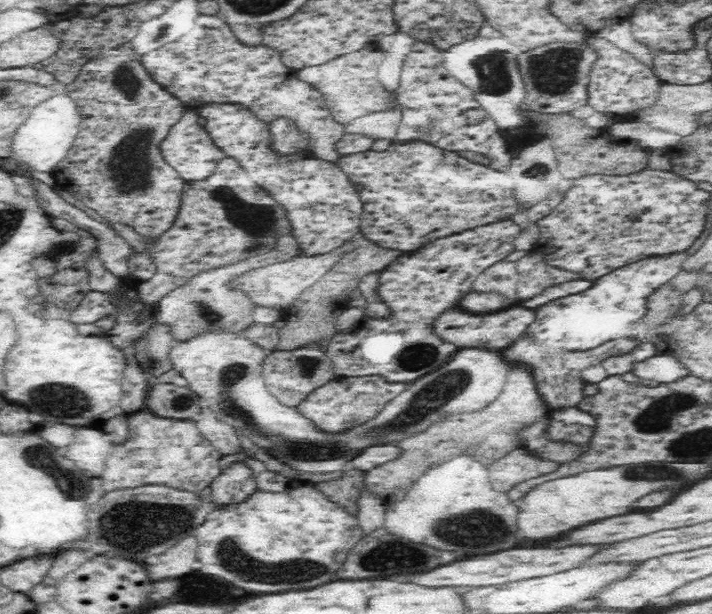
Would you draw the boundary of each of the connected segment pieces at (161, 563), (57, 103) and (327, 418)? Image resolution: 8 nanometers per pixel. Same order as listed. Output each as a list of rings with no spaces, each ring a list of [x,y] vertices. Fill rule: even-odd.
[[[192,536],[180,539],[176,546],[169,548],[161,555],[150,555],[144,565],[149,570],[153,581],[160,578],[174,578],[188,572],[199,570],[198,558],[199,540]]]
[[[61,88],[56,89],[48,100],[37,103],[30,118],[14,134],[14,152],[11,155],[24,164],[43,173],[55,173],[62,160],[66,159],[76,134],[81,128],[81,113],[77,102]]]
[[[382,376],[331,380],[313,390],[295,409],[304,418],[312,421],[312,425],[318,431],[328,435],[340,434],[372,420],[384,408],[384,405],[400,394],[407,385],[398,382],[390,384]]]

